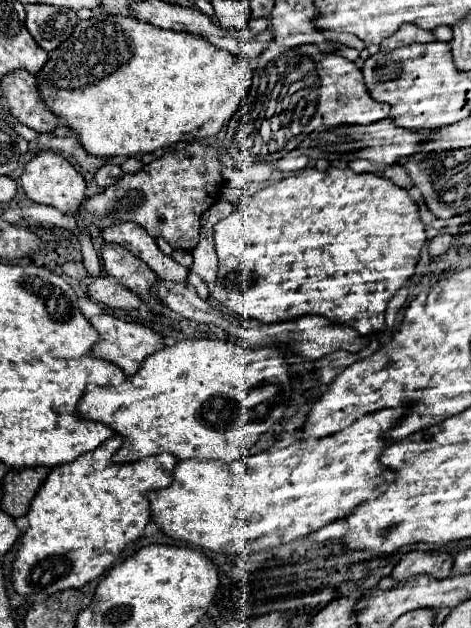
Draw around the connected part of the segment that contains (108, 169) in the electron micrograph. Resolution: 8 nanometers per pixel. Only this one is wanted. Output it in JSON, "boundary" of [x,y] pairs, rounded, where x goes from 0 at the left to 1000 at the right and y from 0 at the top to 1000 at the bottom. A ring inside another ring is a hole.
{"boundary":[[[227,260],[227,263],[219,263],[219,266],[206,269],[202,288],[206,288],[206,295],[210,295],[214,301],[223,301],[223,298],[240,295],[244,288],[253,288],[257,279],[261,279],[261,272],[257,272],[257,266],[253,266],[248,260]]]}

